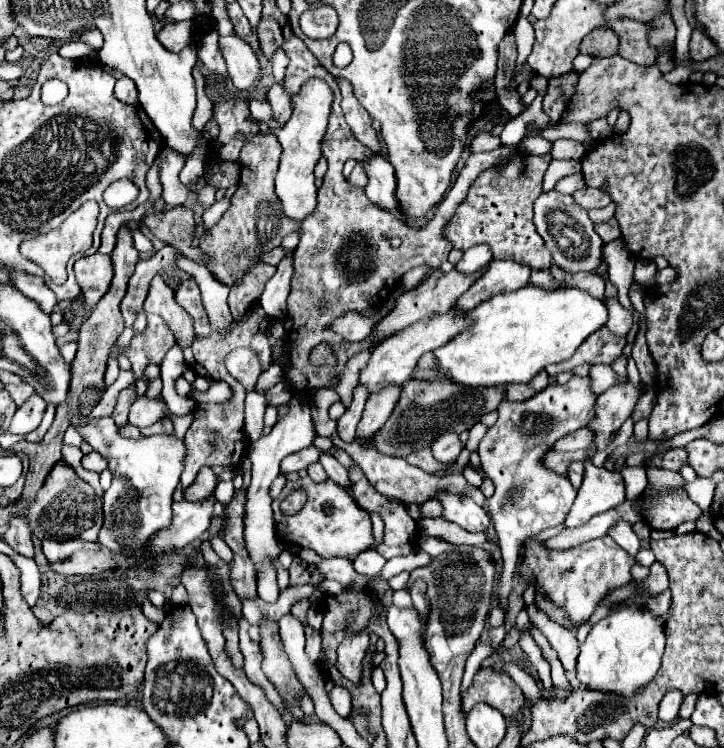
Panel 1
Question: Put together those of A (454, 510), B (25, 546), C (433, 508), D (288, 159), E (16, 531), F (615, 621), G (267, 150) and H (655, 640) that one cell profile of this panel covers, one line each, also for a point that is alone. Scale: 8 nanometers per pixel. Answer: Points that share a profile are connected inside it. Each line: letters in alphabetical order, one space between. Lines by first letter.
A
B E
C
D
F H
G

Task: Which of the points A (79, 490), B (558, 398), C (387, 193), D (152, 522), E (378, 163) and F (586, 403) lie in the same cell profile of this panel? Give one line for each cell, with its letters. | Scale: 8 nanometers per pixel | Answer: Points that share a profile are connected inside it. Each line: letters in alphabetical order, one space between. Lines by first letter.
A
B F
C E
D

